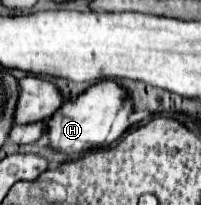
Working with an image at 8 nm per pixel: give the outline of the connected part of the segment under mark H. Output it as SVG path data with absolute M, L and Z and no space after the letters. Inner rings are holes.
M101 81L91 85L85 93L81 93L75 101L63 103L53 117L47 121L47 147L53 151L61 151L65 155L93 151L97 147L107 147L117 141L129 129L131 101L125 91L115 85L115 81Z

